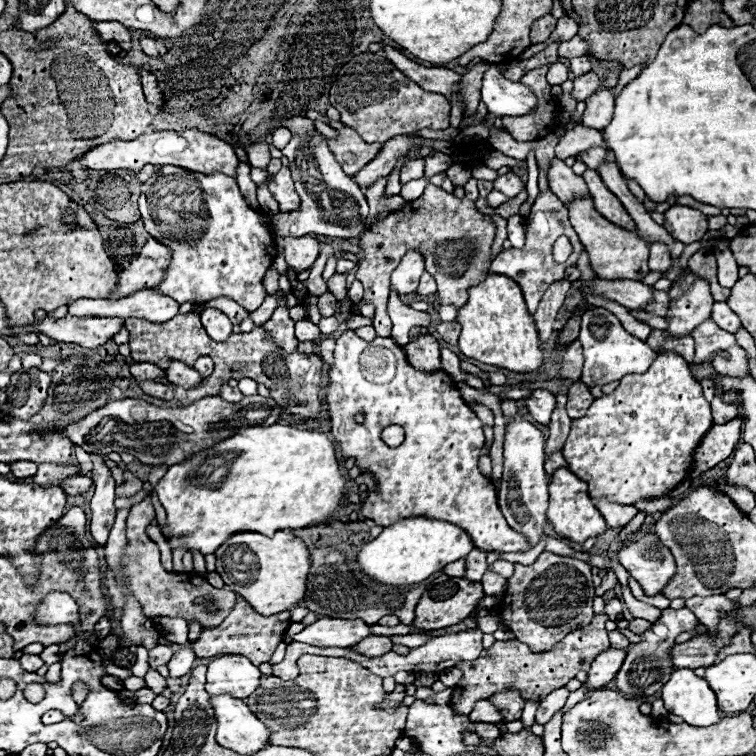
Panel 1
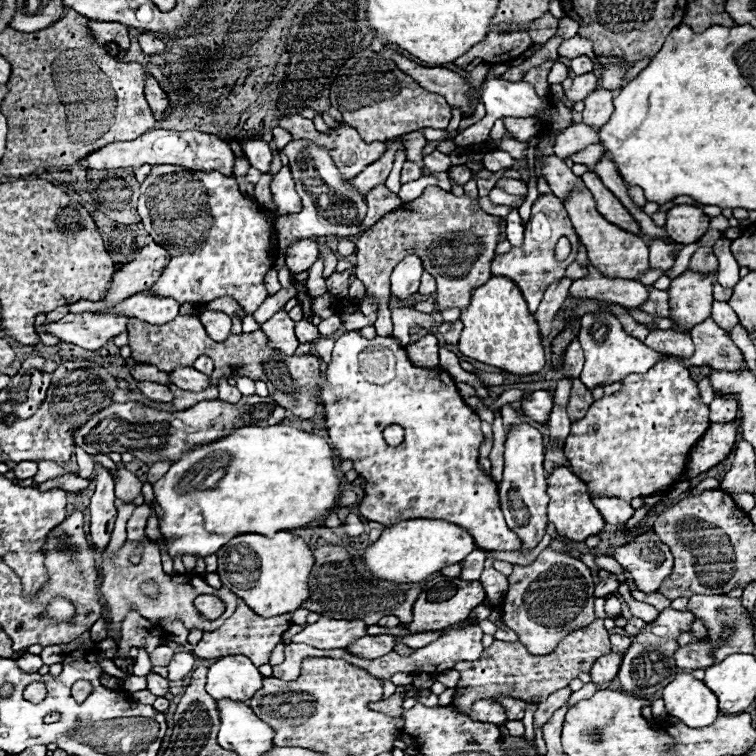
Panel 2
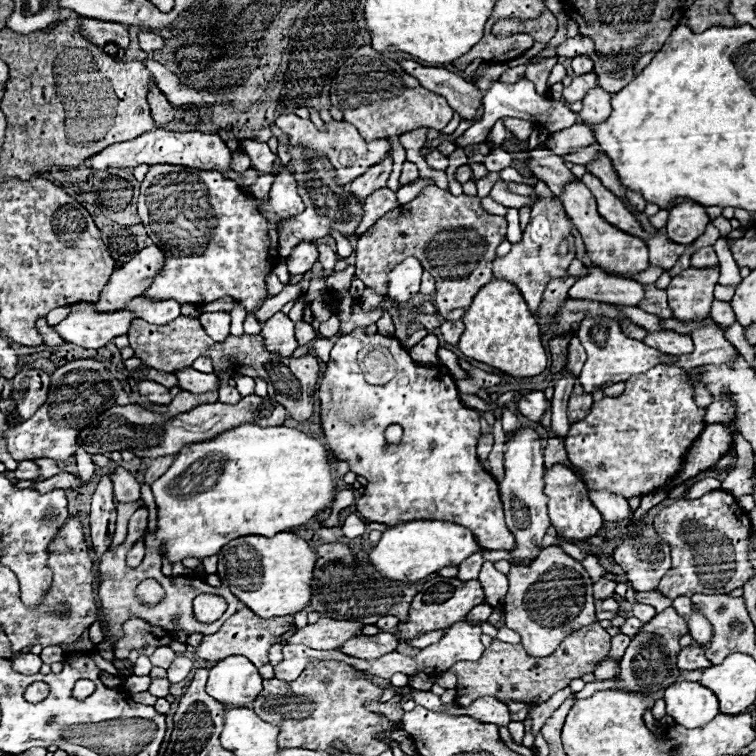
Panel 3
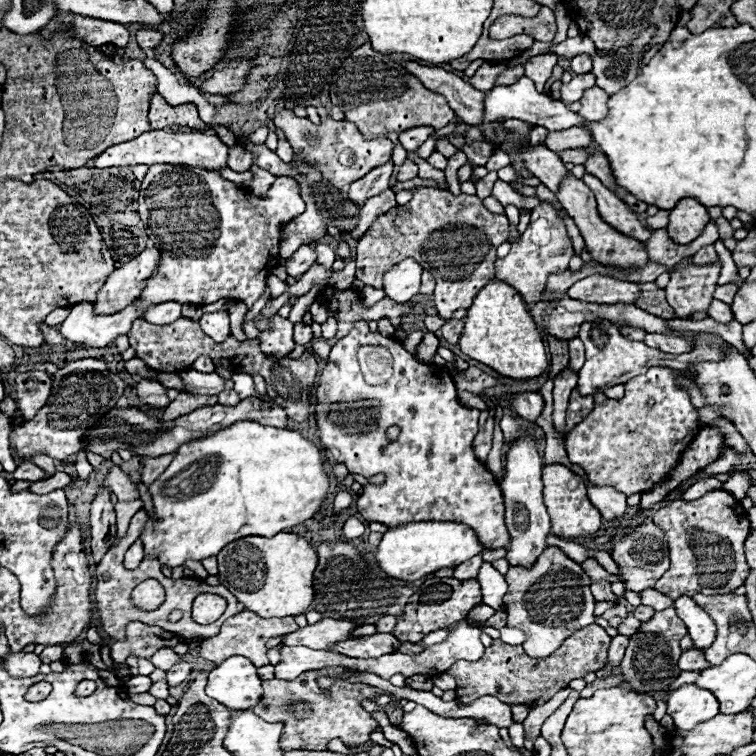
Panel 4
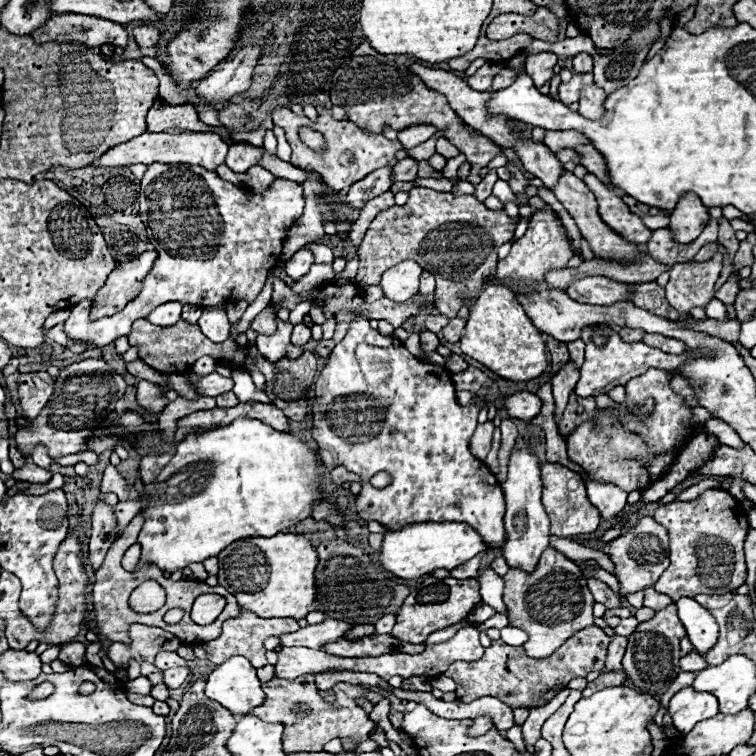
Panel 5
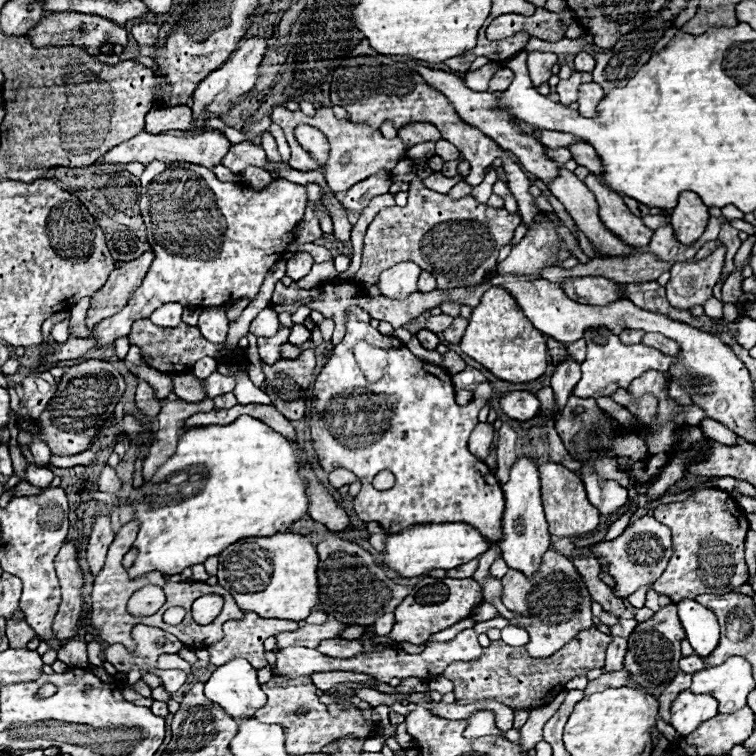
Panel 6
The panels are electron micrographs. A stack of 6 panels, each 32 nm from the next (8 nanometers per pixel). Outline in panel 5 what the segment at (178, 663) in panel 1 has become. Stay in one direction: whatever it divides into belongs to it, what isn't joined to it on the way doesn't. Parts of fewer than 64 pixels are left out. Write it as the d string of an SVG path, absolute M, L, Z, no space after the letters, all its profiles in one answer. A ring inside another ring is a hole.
M170 668L170 670L162 671L162 676L164 676L164 682L166 682L168 690L180 688L186 682L188 674L190 674L188 668Z

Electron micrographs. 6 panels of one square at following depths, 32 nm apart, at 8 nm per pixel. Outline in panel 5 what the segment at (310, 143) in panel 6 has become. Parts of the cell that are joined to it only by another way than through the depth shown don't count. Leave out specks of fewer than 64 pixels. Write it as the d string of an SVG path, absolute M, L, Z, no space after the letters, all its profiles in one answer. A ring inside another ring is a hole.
M300 128L300 140L306 144L306 146L310 146L314 152L322 152L324 150L324 146L326 146L326 142L324 142L324 138L322 138L322 134L318 134L316 130L310 130L310 128Z

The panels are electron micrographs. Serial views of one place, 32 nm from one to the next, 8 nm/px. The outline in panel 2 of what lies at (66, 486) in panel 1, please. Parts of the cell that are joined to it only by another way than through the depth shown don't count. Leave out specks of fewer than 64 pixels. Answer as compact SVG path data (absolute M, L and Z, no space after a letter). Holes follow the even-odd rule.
M64 474L64 476L58 476L58 478L54 478L54 480L48 480L48 482L38 484L38 490L50 490L50 488L58 486L58 488L62 488L62 490L66 490L66 492L80 492L80 490L84 490L88 484L90 484L90 480L84 480L84 478L76 476L76 474Z

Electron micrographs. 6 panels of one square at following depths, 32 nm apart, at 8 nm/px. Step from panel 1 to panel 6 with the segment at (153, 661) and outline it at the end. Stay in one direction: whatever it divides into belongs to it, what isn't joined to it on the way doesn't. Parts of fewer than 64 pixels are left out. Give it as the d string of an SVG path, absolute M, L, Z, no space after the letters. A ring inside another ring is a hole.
M176 654L160 656L158 668L162 668L162 670L168 670L168 668L170 670L186 670L186 674L192 674L192 666L186 660L182 660L180 656L176 656Z

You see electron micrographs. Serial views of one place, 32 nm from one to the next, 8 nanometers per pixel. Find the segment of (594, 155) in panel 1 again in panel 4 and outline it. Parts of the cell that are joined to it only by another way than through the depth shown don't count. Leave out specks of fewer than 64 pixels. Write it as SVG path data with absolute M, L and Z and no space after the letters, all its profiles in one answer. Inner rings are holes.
M564 150L558 156L562 158L562 162L572 162L572 164L582 164L588 158L584 150Z

